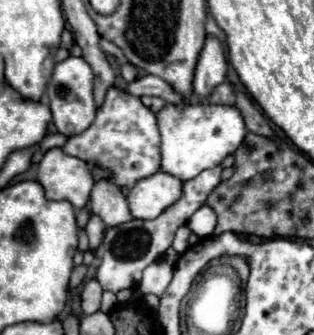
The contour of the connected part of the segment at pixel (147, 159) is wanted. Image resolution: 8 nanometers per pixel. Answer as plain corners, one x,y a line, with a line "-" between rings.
110,88
88,130
84,130
80,136
68,138
62,150
68,156
76,156
84,162
106,168
110,172
108,180
112,184
130,190
138,180
160,170
160,130
156,114
146,108
140,98
128,96
120,88

